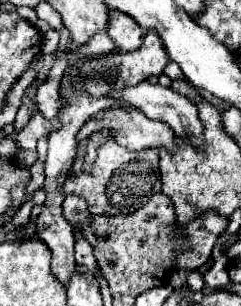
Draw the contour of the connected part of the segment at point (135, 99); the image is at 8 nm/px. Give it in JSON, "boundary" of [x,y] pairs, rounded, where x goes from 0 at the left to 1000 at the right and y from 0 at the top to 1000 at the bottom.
{"boundary":[[[585,265],[577,278],[552,278],[552,284],[510,284],[510,291],[477,291],[461,297],[444,317],[461,324],[485,324],[485,330],[519,330],[535,343],[552,343],[560,356],[577,356],[585,369],[602,369],[602,382],[618,389],[643,389],[643,395],[676,395],[693,402],[726,441],[768,441],[801,474],[834,480],[842,474],[842,415],[834,415],[834,395],[817,382],[817,350],[759,310],[726,304],[718,291],[701,284],[668,284],[660,271],[651,278],[627,278],[618,265]]]}

